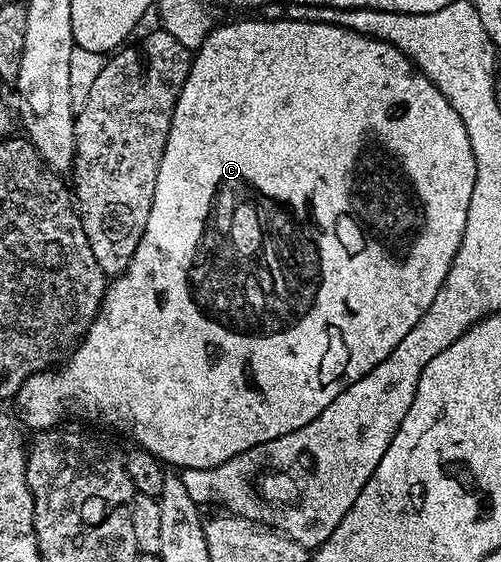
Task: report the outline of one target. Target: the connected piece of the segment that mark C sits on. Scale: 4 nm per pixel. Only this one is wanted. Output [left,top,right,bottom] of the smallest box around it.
[16,16,475,470]

